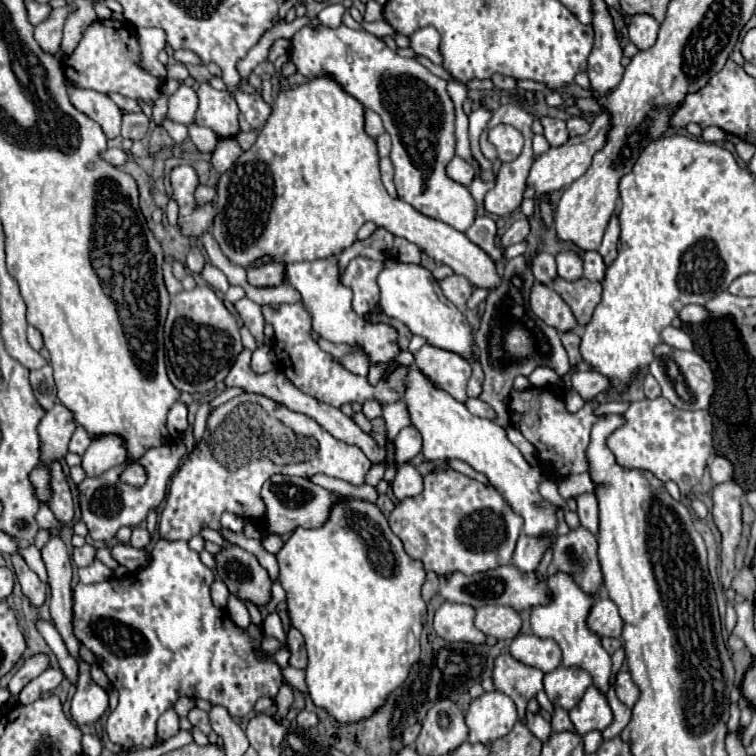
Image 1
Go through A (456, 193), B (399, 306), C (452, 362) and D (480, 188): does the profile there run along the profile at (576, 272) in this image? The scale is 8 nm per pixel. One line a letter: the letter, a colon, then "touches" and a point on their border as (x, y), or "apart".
A: apart
B: apart
C: apart
D: apart

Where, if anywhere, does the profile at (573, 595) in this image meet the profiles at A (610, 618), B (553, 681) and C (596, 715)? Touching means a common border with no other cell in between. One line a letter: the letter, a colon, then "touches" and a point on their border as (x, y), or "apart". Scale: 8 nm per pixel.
A: touches (586, 620)
B: touches (582, 669)
C: touches (598, 689)

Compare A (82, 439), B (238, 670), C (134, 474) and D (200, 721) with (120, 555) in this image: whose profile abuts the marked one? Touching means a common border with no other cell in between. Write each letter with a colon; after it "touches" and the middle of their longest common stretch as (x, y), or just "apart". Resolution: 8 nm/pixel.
A: apart
B: touches (146, 566)
C: apart
D: apart

